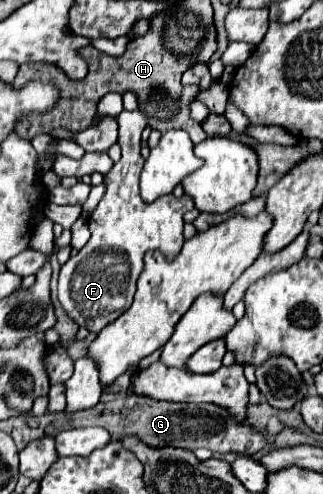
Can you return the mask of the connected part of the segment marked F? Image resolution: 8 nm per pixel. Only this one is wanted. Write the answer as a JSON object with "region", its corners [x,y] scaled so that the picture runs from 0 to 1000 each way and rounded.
{"region":[[[381,225],[362,237],[362,249],[368,249],[368,294],[381,302],[381,314],[319,362],[325,395],[276,439],[282,484],[232,520],[220,520],[189,540],[189,557],[183,557],[183,609],[189,609],[189,617],[201,621],[207,638],[238,658],[269,662],[269,670],[282,670],[282,674],[307,674],[319,662],[350,654],[387,630],[387,613],[393,613],[393,621],[406,621],[412,597],[418,597],[418,573],[424,573],[430,553],[443,549],[449,508],[486,504],[517,520],[542,520],[560,508],[567,488],[573,488],[567,484],[567,435],[585,423],[598,423],[598,407],[579,395],[567,395],[560,403],[517,395],[517,399],[492,399],[480,411],[449,411],[430,399],[430,350],[443,342],[443,330],[449,330],[430,302],[437,302],[437,269],[455,257],[455,237],[430,225],[412,225],[412,229]]]}

